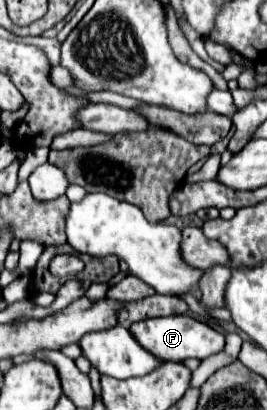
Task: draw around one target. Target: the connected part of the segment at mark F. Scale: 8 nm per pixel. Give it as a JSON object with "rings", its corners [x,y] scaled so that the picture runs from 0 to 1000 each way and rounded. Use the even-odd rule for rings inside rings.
{"rings":[[[704,768],[539,778],[539,783],[517,783],[509,793],[494,793],[487,812],[509,822],[509,832],[524,832],[532,846],[547,846],[562,861],[599,871],[607,880],[689,880],[704,871],[734,871],[757,880],[772,871],[824,861],[846,837],[846,827],[824,807],[809,807],[809,802],[779,798],[772,788],[757,788],[727,773],[704,773]]]}

